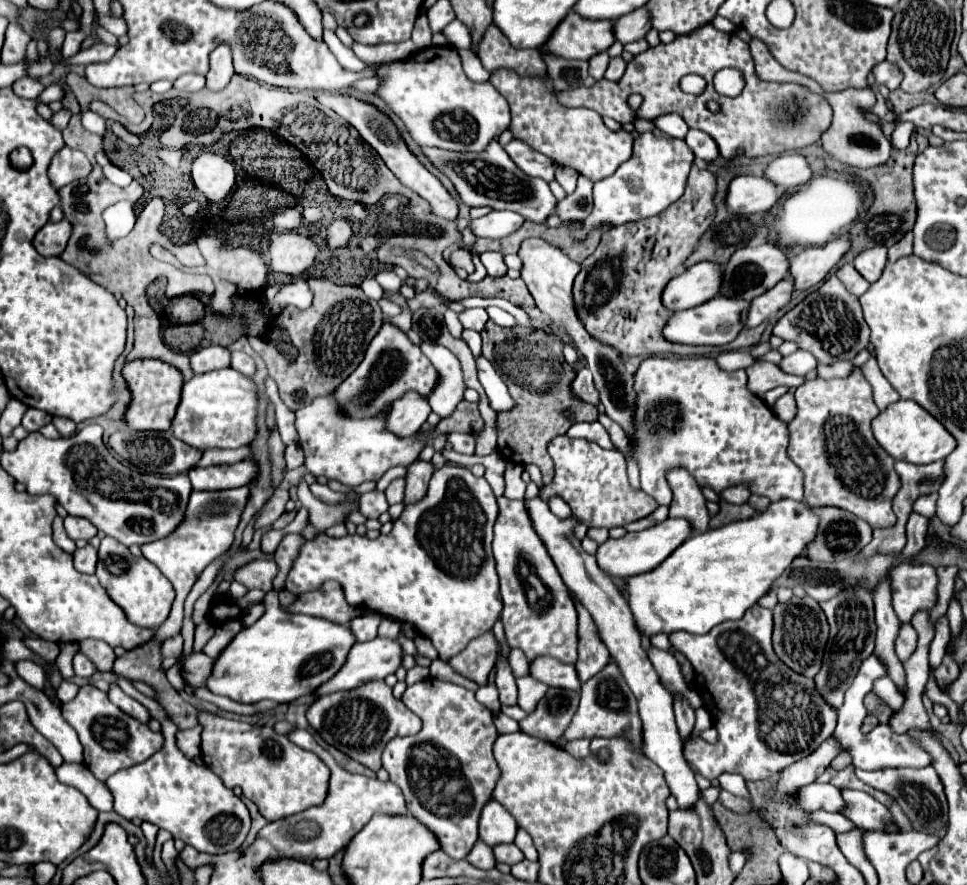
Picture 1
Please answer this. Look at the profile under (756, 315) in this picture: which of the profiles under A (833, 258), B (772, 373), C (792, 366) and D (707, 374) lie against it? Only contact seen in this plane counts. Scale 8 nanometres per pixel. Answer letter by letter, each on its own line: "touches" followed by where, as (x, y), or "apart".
A: touches (793, 280)
B: apart
C: apart
D: apart

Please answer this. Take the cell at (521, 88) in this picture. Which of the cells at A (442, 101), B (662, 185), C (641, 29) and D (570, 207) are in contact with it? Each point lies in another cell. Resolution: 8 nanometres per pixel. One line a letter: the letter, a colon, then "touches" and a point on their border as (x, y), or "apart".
A: touches (503, 98)
B: touches (619, 165)
C: apart
D: touches (586, 177)

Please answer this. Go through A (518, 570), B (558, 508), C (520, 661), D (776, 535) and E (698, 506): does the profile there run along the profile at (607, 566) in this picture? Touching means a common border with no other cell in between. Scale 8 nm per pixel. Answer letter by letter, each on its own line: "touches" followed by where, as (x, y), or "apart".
A: apart
B: apart
C: apart
D: touches (662, 562)
E: touches (684, 518)

